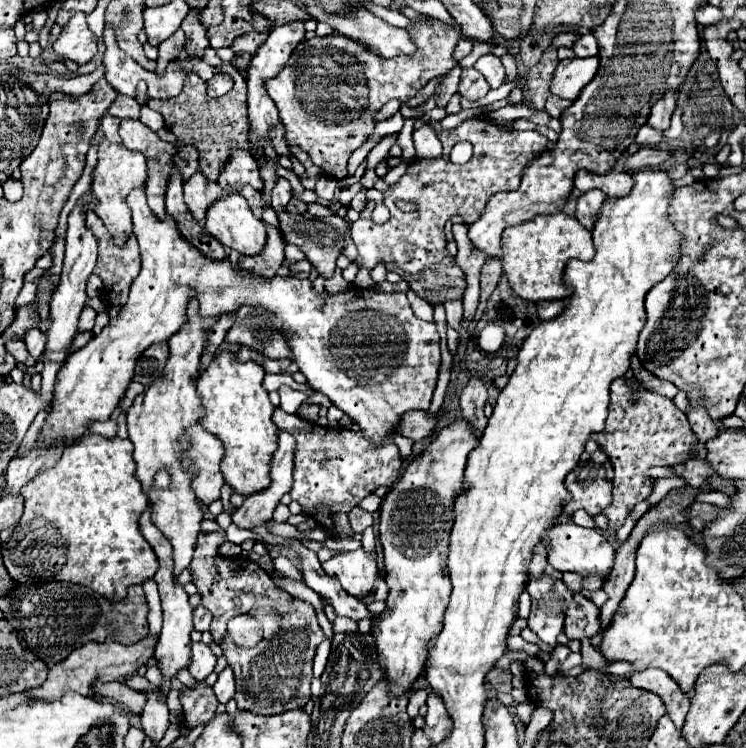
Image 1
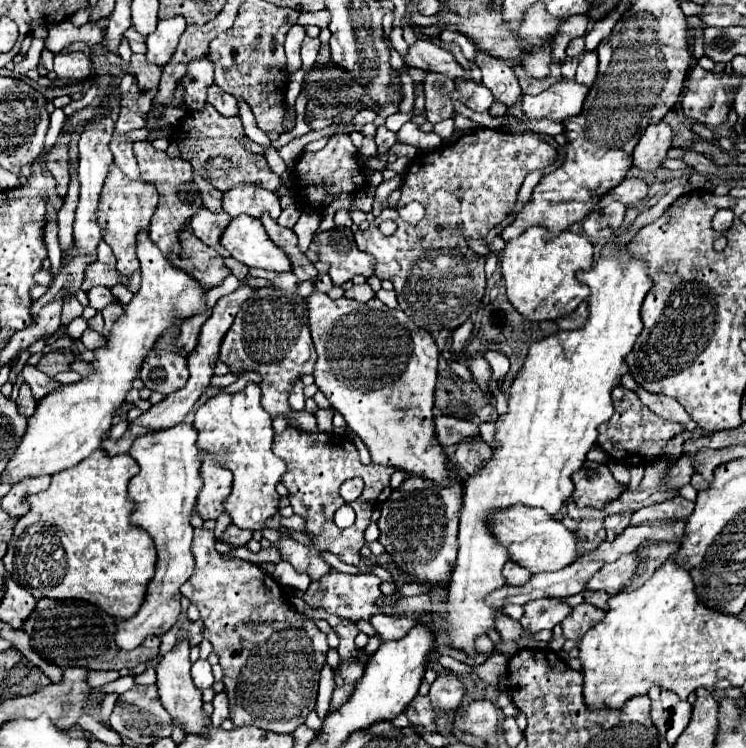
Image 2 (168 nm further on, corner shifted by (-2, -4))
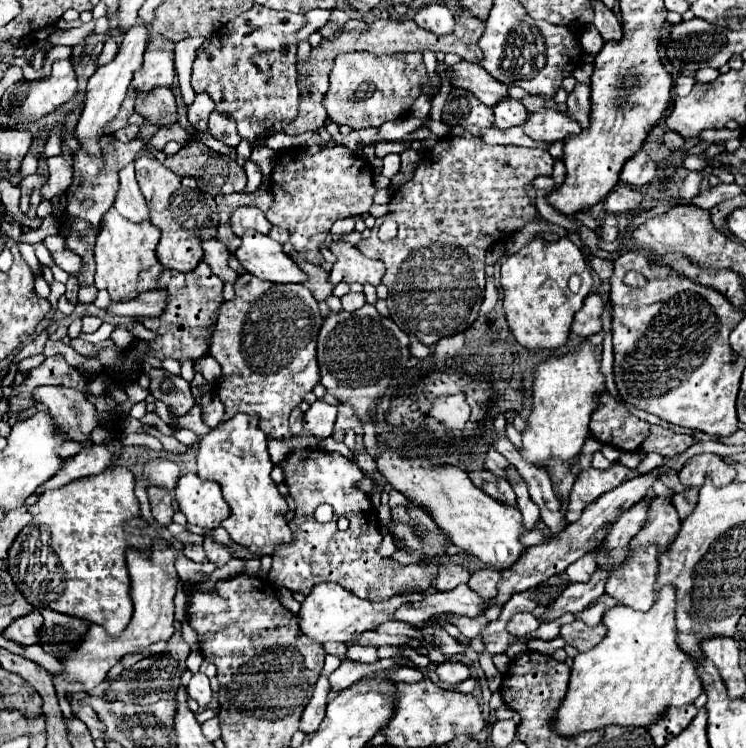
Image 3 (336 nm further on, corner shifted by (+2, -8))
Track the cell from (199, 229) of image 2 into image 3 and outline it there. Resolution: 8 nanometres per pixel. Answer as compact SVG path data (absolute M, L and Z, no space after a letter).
M211 237L211 239L207 239L207 241L201 241L201 245L203 245L203 251L205 251L203 261L209 263L209 267L211 267L213 271L217 271L217 275L219 275L223 281L235 283L235 281L237 281L237 273L229 267L229 257L231 257L231 253L229 253L227 245L225 245L223 241L219 241L217 237Z

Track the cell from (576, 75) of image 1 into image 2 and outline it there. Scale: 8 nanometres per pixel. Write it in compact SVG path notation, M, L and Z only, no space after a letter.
M561 79L535 97L523 95L523 113L527 119L551 119L563 123L581 113L587 91L589 87L579 85L577 81Z

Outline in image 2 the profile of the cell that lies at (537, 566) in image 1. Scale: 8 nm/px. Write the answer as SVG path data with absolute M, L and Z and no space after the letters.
M505 563L501 575L505 575L505 585L525 585L531 579L531 573L527 569L521 569L515 563Z

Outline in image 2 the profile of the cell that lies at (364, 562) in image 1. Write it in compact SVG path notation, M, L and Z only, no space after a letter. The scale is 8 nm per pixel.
M329 573L319 581L313 581L309 589L303 595L303 601L313 609L325 609L327 613L333 613L341 619L349 621L369 621L373 615L386 614L394 617L401 617L404 614L392 610L390 607L377 607L377 599L381 597L381 579L377 575L347 575L347 573Z

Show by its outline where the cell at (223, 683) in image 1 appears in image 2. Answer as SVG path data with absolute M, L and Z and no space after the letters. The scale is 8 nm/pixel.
M217 693L213 699L213 715L211 715L211 725L219 727L225 719L229 717L229 703L225 693Z

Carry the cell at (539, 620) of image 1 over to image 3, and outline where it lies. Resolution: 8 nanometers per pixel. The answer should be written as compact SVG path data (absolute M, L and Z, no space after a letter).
M517 613L509 621L509 633L517 635L517 637L525 637L525 635L531 635L533 631L537 631L539 625L541 625L541 621L537 617L533 617L533 613Z

